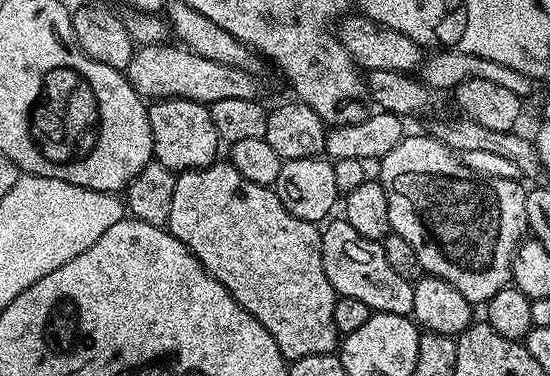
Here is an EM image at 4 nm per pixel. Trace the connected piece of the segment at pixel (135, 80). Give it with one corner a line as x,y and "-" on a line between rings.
158,43
139,47
131,58
125,74
135,92
143,96
144,100
188,99
210,105
217,101
226,101
229,97
241,101
260,98
259,83
250,75
250,70
209,61
209,57
201,57
182,45
171,46

